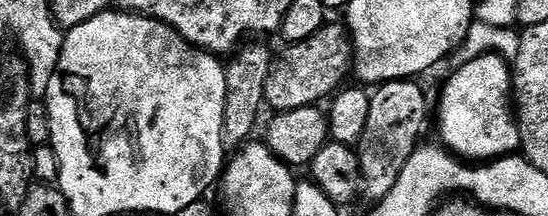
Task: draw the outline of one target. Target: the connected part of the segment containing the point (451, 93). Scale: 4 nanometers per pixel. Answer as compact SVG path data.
M481 55L476 57L476 61L468 61L457 68L458 72L446 83L446 88L442 91L442 100L438 103L438 135L441 146L447 151L461 157L466 161L493 161L503 157L510 157L522 146L522 130L518 128L515 108L512 106L512 67L501 55Z

